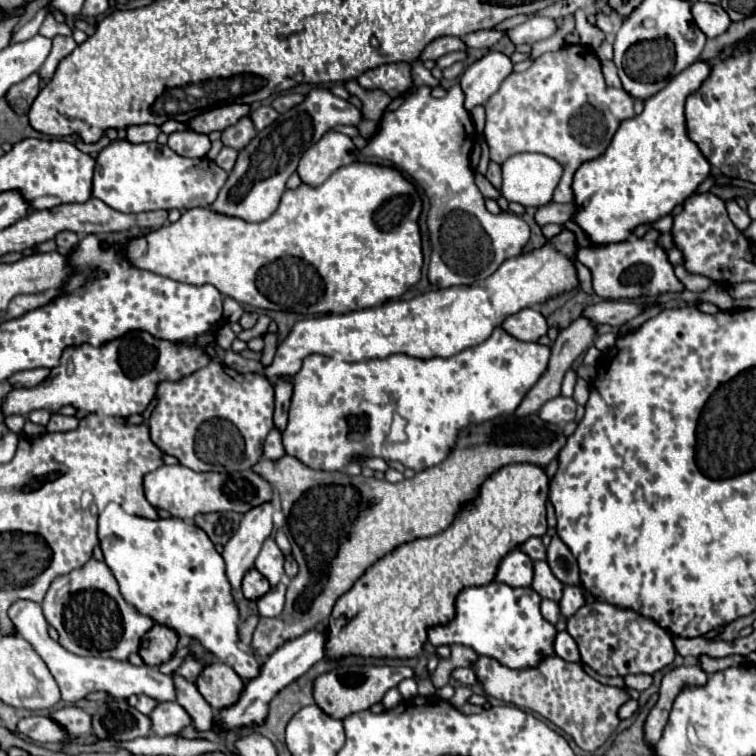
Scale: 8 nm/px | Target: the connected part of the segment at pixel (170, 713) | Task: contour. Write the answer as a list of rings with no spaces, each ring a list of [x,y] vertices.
[[[163,702],[157,704],[157,708],[149,714],[153,722],[153,732],[157,736],[171,736],[179,730],[187,728],[191,724],[191,716],[187,716],[187,710],[179,706],[177,702]]]

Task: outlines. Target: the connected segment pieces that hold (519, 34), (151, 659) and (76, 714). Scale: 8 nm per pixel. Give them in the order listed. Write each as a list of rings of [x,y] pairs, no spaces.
[[[535,16],[511,30],[507,30],[507,36],[513,40],[513,44],[535,44],[537,40],[545,40],[557,32],[557,22],[553,18]]]
[[[155,624],[143,636],[139,656],[147,666],[161,666],[173,656],[173,652],[177,650],[177,644],[179,644],[179,636],[173,630],[169,630],[167,626]]]
[[[65,706],[51,714],[51,718],[61,724],[71,736],[87,736],[91,732],[91,714],[77,706]]]

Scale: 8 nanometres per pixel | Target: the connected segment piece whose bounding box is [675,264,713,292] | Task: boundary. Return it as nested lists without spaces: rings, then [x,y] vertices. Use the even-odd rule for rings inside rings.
[[[677,264],[675,266],[675,276],[685,284],[685,288],[687,290],[691,290],[691,292],[705,292],[713,282],[709,280],[709,278],[705,278],[705,276],[693,276],[693,274],[689,274],[681,264]]]

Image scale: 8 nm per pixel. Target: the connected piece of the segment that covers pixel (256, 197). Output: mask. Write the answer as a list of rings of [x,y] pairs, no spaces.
[[[313,88],[301,104],[281,114],[275,120],[275,124],[267,126],[265,130],[259,130],[255,138],[243,150],[239,150],[237,164],[231,170],[225,186],[221,188],[211,208],[227,216],[239,216],[247,222],[267,220],[277,210],[281,194],[285,190],[285,182],[297,170],[301,154],[307,148],[311,148],[331,128],[339,124],[357,126],[361,120],[363,114],[359,108],[355,108],[343,98],[333,96],[325,88]]]

